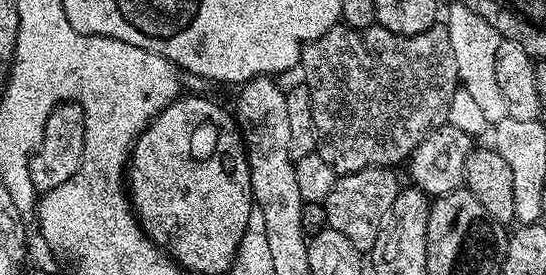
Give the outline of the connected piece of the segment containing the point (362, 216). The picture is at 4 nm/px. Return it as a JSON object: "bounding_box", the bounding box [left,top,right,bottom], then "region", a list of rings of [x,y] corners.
{"bounding_box":[323,167,399,252],"region":[[[364,167],[350,175],[337,177],[334,187],[327,193],[323,204],[328,226],[343,233],[343,237],[347,237],[359,252],[372,252],[389,218],[389,210],[395,205],[399,190],[395,172],[387,167]]]}

